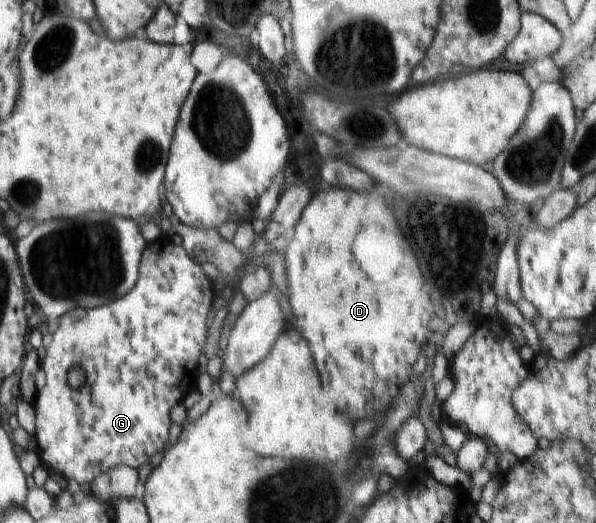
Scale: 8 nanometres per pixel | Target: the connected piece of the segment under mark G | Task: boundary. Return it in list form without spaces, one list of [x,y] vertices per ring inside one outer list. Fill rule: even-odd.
[[[156,240],[156,242],[152,242],[148,246],[148,254],[144,254],[144,266],[140,266],[140,286],[136,286],[136,290],[132,290],[132,294],[128,294],[128,298],[120,298],[114,304],[109,302],[102,307],[84,310],[76,308],[76,310],[71,310],[68,314],[63,314],[60,317],[58,329],[53,333],[52,343],[46,349],[46,355],[42,360],[46,384],[42,389],[38,390],[33,406],[36,415],[34,438],[37,442],[37,455],[42,465],[48,470],[59,470],[66,480],[74,478],[79,484],[84,484],[84,482],[91,484],[104,471],[116,465],[124,464],[124,466],[130,466],[130,468],[138,468],[140,464],[150,460],[154,454],[162,452],[166,448],[168,432],[170,432],[170,426],[172,426],[170,424],[170,410],[190,390],[192,382],[188,382],[188,378],[190,378],[192,372],[196,372],[198,356],[202,354],[202,348],[206,344],[206,320],[208,320],[210,308],[212,308],[212,286],[210,286],[208,276],[204,276],[204,272],[200,268],[200,261],[194,261],[182,246],[174,246],[172,242]],[[74,364],[82,366],[86,373],[86,384],[80,390],[73,390],[66,381],[66,373]]]

